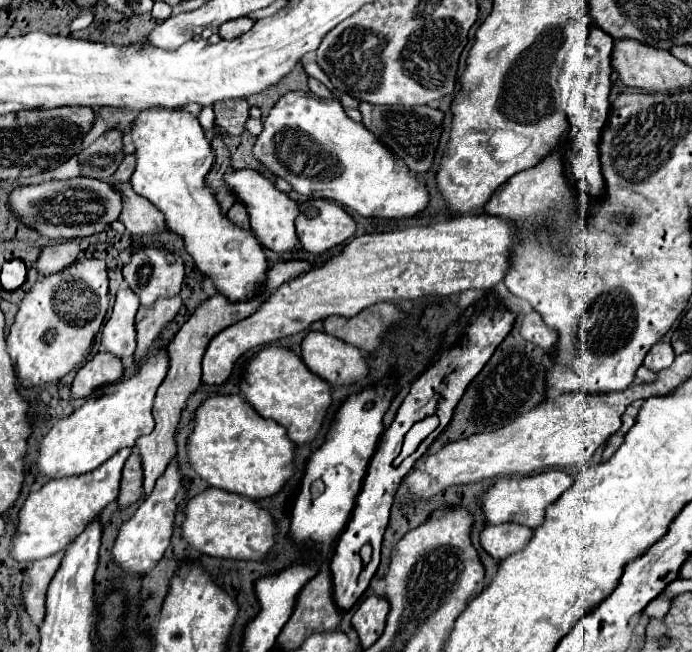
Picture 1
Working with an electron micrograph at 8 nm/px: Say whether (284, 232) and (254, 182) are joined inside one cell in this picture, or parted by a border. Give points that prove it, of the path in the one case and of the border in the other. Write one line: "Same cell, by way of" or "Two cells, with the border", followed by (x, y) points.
Same cell, by way of (279, 231), (273, 218)

